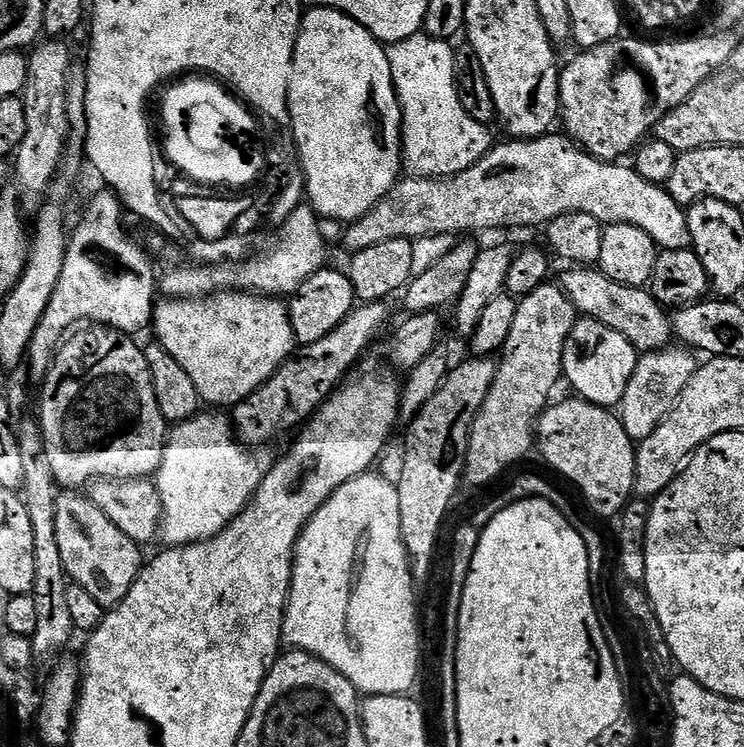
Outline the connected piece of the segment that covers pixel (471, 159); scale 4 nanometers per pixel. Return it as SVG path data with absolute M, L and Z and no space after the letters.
M417 34L406 38L397 44L387 45L388 61L390 62L390 74L392 81L396 87L396 97L400 103L400 119L402 121L402 164L405 169L408 168L413 177L416 178L443 178L446 176L457 176L462 170L466 170L470 166L474 166L480 160L481 156L486 155L490 151L490 143L488 144L488 131L485 125L474 122L474 118L470 118L470 114L466 114L466 110L462 110L462 102L458 98L458 90L456 89L456 71L454 70L454 62L456 54L453 45L447 40L434 40L429 36Z

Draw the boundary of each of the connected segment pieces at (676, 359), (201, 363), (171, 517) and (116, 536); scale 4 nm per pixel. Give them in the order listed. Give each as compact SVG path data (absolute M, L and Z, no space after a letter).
M669 346L660 349L659 352L645 352L637 359L634 374L626 386L626 394L618 405L622 426L633 442L650 438L650 434L654 434L654 430L664 421L666 414L670 414L682 390L686 390L686 382L694 378L698 367L698 360L695 358L697 359L687 347Z
M225 290L199 300L164 298L152 310L151 331L156 331L155 343L161 344L190 374L194 390L198 390L201 401L208 404L235 406L254 394L293 355L296 335L288 317L288 304L283 299L262 296L243 290Z
M197 414L167 433L160 470L154 477L162 498L161 541L174 548L212 540L252 503L262 467L241 444L229 417Z
M61 494L56 500L56 541L62 554L64 571L73 584L82 586L98 602L115 606L126 598L142 567L141 545L135 544L91 499L84 494Z

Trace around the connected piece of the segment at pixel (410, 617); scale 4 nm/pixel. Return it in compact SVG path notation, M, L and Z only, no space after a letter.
M369 470L363 476L355 476L342 485L331 498L322 505L312 517L311 522L302 530L300 541L296 543L296 554L292 562L292 588L288 591L288 605L284 607L283 643L289 649L309 652L326 662L338 674L342 674L355 686L357 693L369 696L398 696L411 693L416 684L416 675L420 672L420 632L416 629L416 592L412 589L414 577L408 559L408 551L402 538L400 511L398 510L398 490L395 483L384 476L375 476Z

